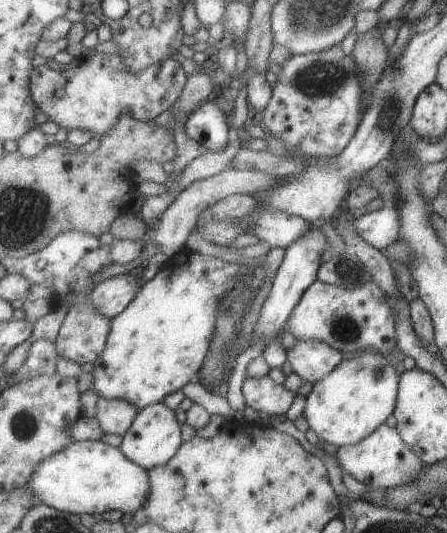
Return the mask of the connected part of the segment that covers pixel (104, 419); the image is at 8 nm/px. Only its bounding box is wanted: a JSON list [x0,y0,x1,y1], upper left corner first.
[97,398,141,437]

